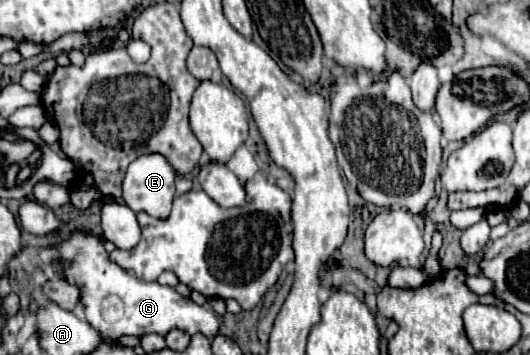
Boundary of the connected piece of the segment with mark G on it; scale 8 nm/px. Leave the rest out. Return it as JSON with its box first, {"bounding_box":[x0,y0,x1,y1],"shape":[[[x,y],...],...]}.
{"bounding_box":[53,231,219,339],"shape":[[[73,231],[67,239],[53,245],[57,249],[57,265],[63,269],[63,279],[77,285],[81,291],[81,303],[85,307],[85,321],[97,329],[105,339],[117,339],[121,335],[143,337],[149,333],[167,335],[171,329],[183,329],[189,335],[203,333],[207,337],[217,335],[219,317],[213,311],[193,303],[189,297],[179,295],[173,287],[159,285],[157,281],[143,281],[131,271],[121,269],[109,259],[99,237],[85,231]]]}

